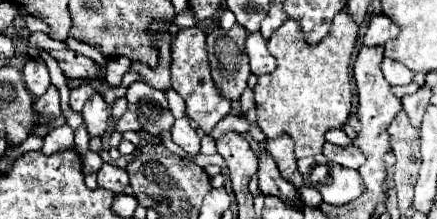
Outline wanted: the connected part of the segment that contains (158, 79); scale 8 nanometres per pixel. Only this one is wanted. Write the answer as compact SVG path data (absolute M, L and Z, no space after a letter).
M170 33L158 35L158 45L160 45L160 65L156 69L144 67L142 63L132 63L132 71L138 71L144 81L160 91L166 91L170 87Z

